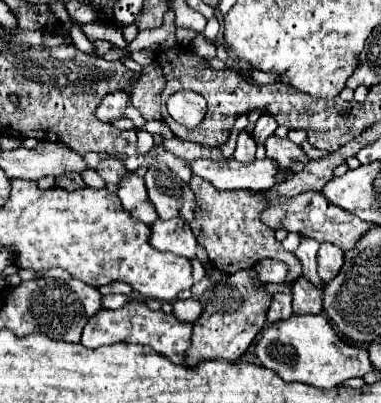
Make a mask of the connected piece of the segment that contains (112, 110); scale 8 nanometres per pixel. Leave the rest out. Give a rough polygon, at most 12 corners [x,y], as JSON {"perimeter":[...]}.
{"perimeter":[[111,91],[95,109],[103,123],[119,119],[129,105],[127,91]]}

